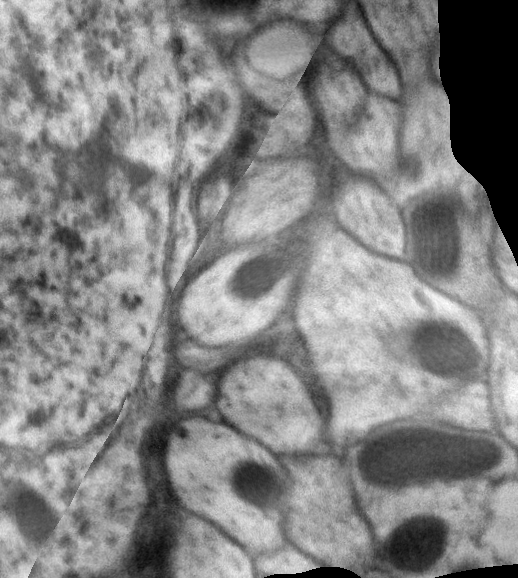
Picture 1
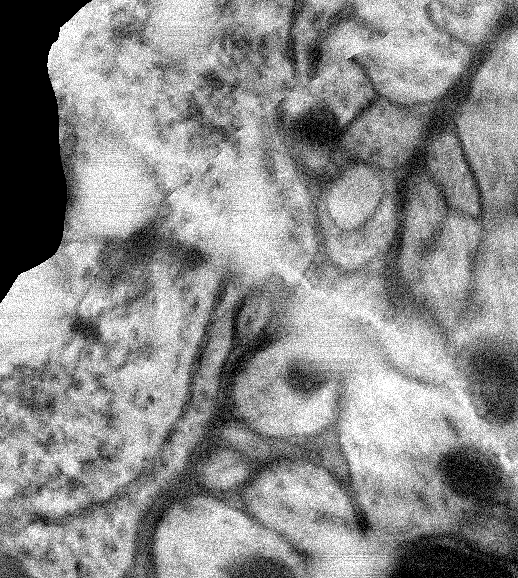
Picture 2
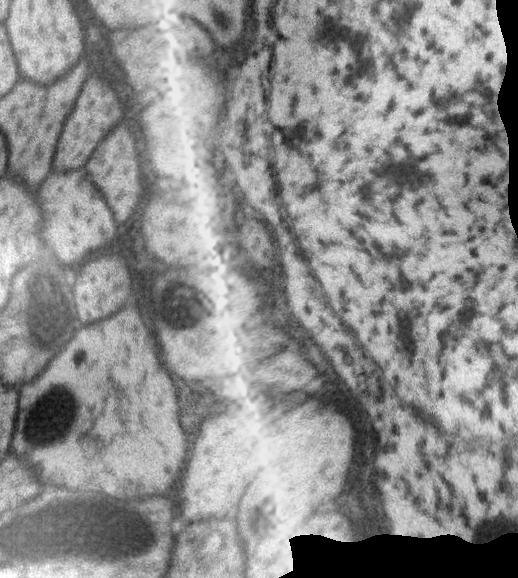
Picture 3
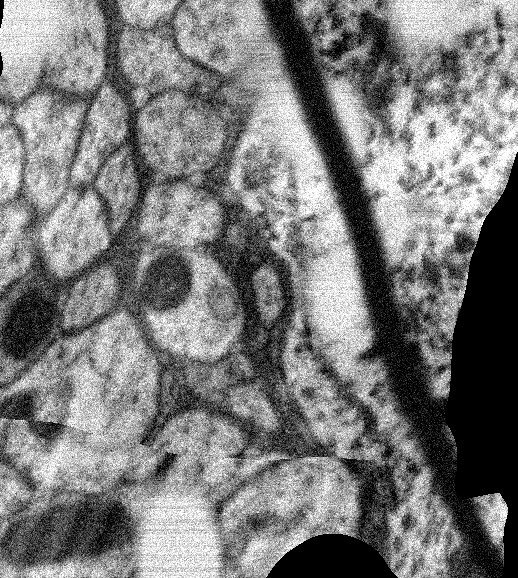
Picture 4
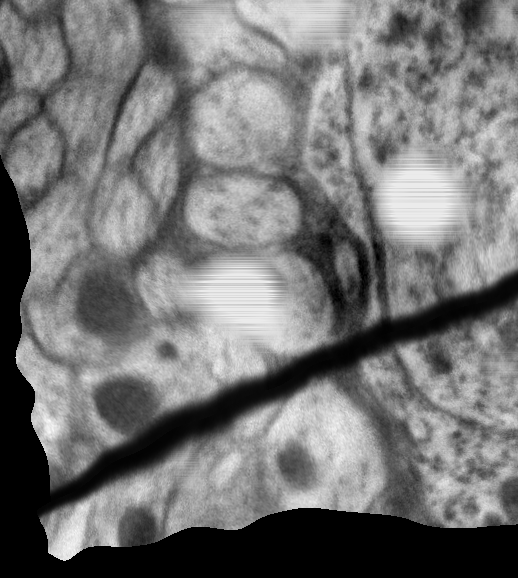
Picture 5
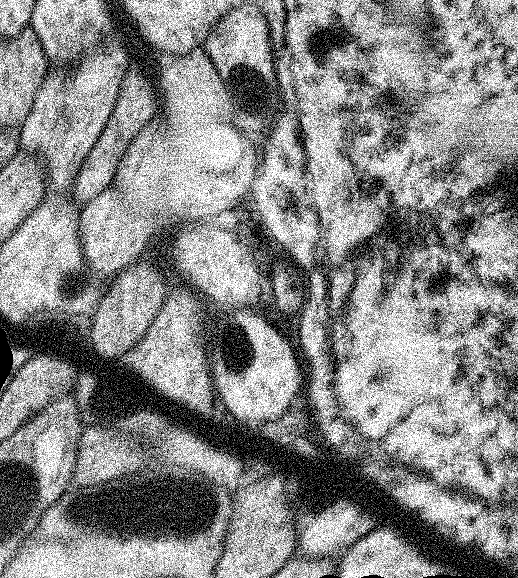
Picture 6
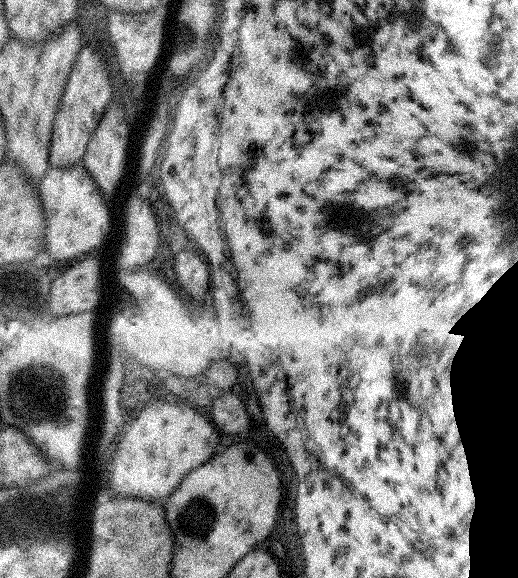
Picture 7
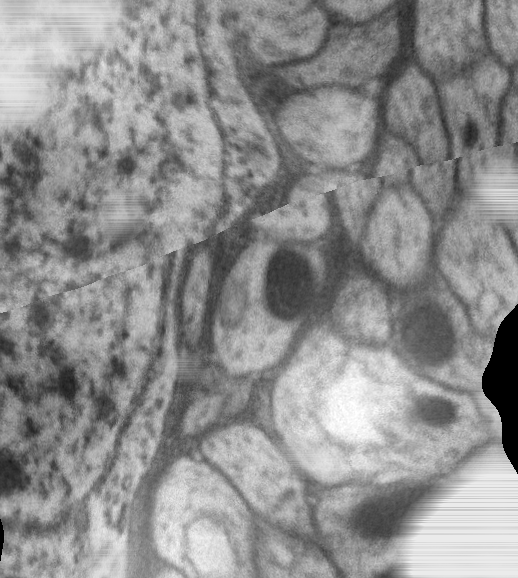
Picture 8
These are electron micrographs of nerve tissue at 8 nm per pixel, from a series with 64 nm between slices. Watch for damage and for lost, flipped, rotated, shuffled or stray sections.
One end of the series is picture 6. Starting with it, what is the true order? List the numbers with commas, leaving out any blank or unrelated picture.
6, 1, 2, 7, 3, 5, 4, 8

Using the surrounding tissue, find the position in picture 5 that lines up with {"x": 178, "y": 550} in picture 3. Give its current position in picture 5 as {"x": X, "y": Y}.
{"x": 201, "y": 457}

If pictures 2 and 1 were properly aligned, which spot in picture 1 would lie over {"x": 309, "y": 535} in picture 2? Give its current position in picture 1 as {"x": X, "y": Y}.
{"x": 278, "y": 434}

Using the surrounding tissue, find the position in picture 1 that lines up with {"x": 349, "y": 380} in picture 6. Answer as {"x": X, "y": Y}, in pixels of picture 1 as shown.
{"x": 154, "y": 293}

